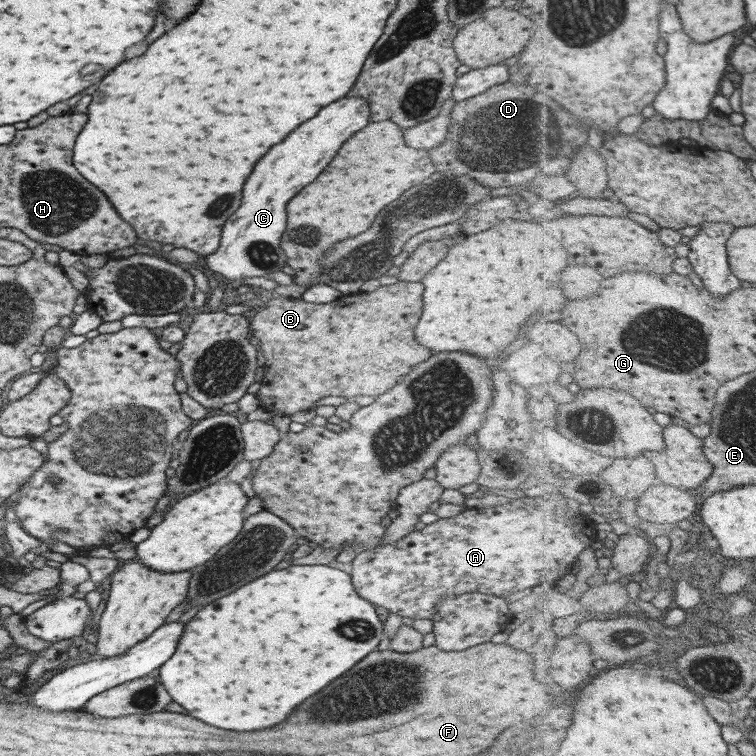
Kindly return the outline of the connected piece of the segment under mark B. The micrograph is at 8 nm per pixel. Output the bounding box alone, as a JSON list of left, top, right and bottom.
[250,281,432,415]

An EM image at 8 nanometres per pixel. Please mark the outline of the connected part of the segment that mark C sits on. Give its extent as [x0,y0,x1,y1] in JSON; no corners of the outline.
[205,98,369,282]

